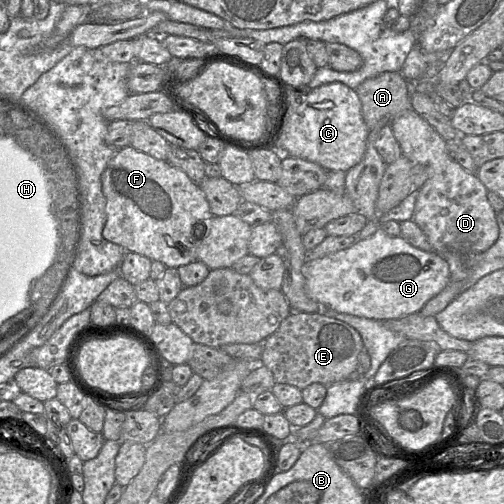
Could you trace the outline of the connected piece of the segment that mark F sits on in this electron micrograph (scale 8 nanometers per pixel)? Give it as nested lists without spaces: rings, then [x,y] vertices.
[[[127,146],[116,151],[116,153],[109,160],[105,170],[101,175],[102,191],[106,198],[106,222],[102,231],[103,238],[109,242],[115,243],[125,249],[126,252],[134,252],[148,257],[151,260],[162,262],[166,268],[178,268],[187,265],[191,262],[198,261],[196,258],[197,247],[202,240],[194,239],[194,225],[199,221],[210,221],[213,214],[210,211],[209,202],[199,187],[194,183],[187,174],[168,161],[158,160],[146,153],[134,149],[132,146]]]

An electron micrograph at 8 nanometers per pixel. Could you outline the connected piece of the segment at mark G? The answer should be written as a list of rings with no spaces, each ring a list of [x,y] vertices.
[[[381,228],[349,248],[306,260],[302,274],[306,293],[321,306],[378,321],[420,312],[450,280],[449,265],[441,256],[412,246],[402,236],[390,236]]]

